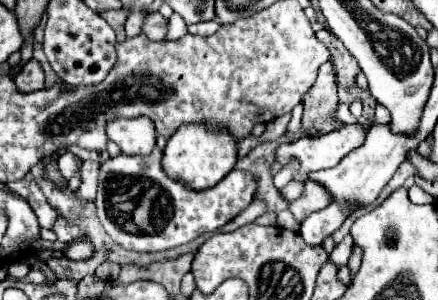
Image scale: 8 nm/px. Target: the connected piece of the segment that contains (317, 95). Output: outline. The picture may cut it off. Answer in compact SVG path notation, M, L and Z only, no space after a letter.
M330 62L320 66L316 84L302 98L302 104L304 104L302 126L306 128L306 132L310 136L322 136L326 132L332 132L334 128L342 128L344 126L336 118L338 88L336 88L334 70L332 70Z

